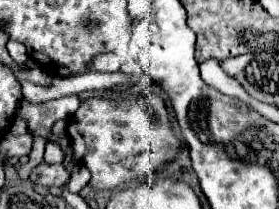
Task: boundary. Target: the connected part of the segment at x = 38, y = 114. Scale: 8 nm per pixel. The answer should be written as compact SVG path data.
M74 95L60 97L48 103L40 105L28 105L26 101L20 103L18 115L22 115L28 121L28 129L36 131L42 137L50 137L50 129L58 119L68 119L74 111Z

